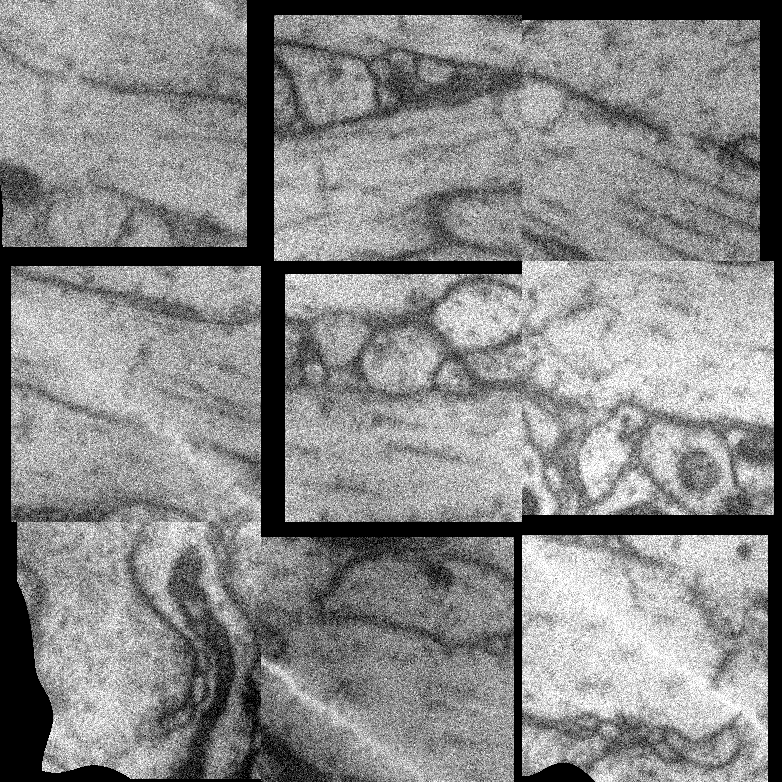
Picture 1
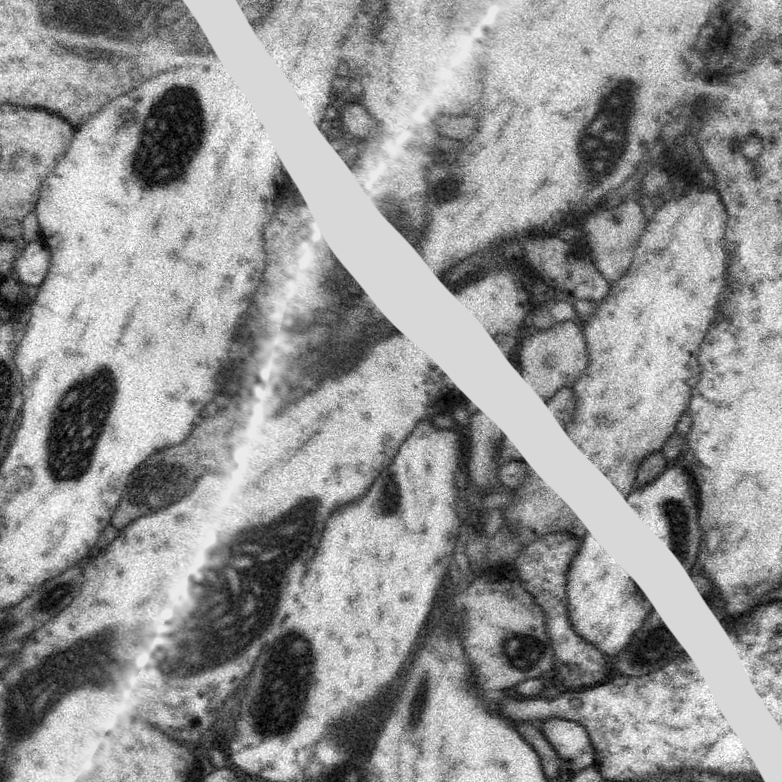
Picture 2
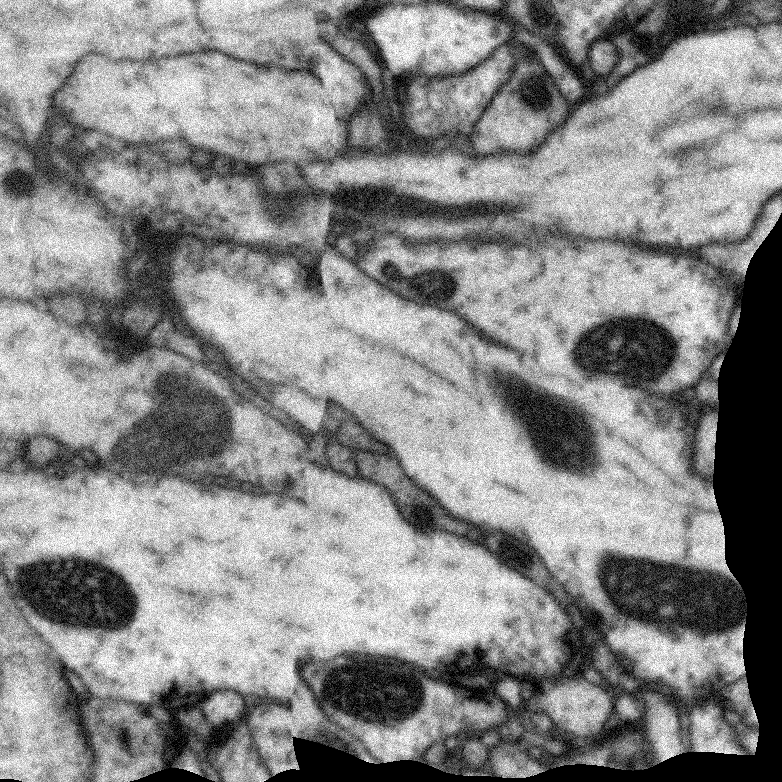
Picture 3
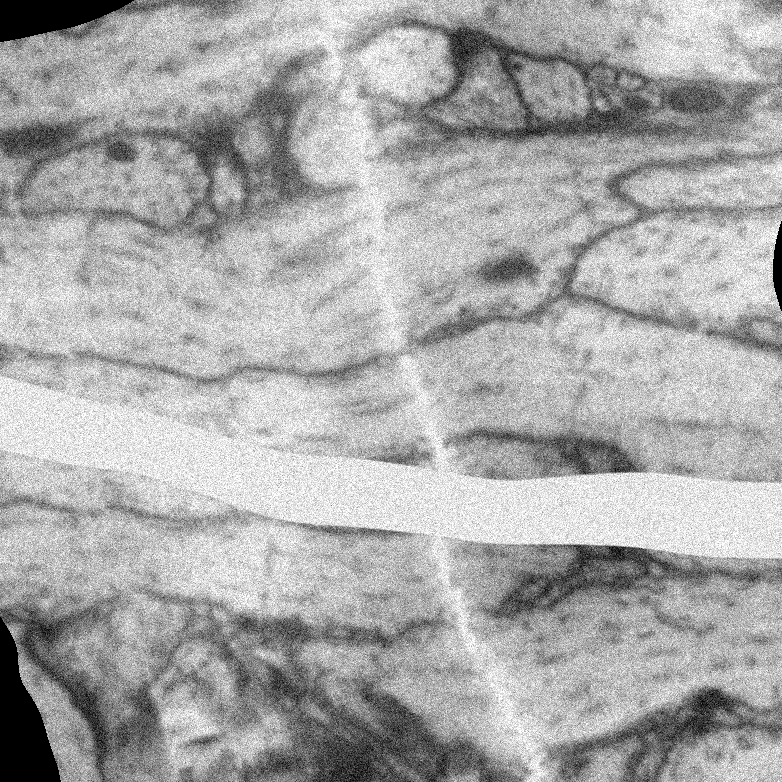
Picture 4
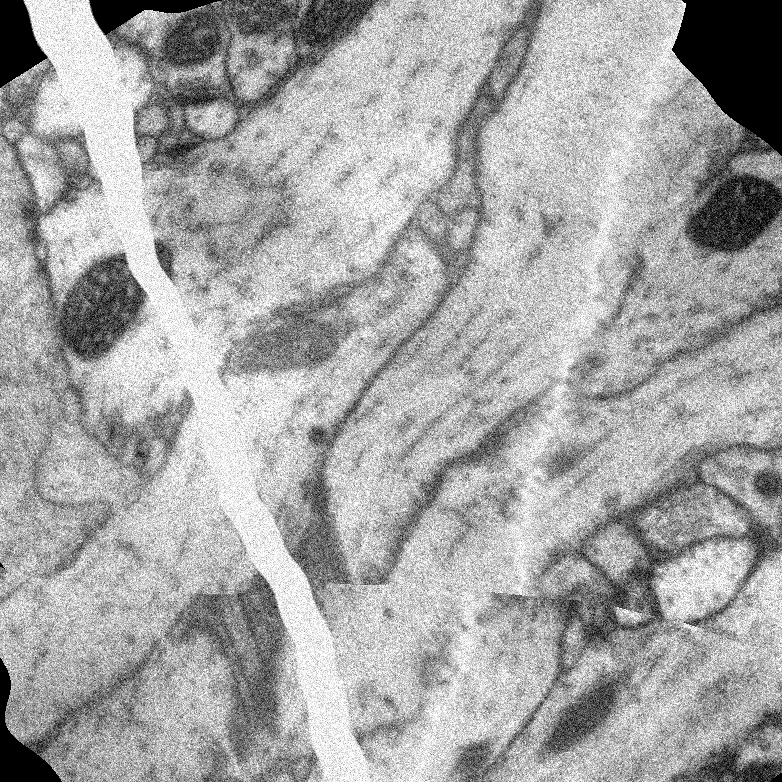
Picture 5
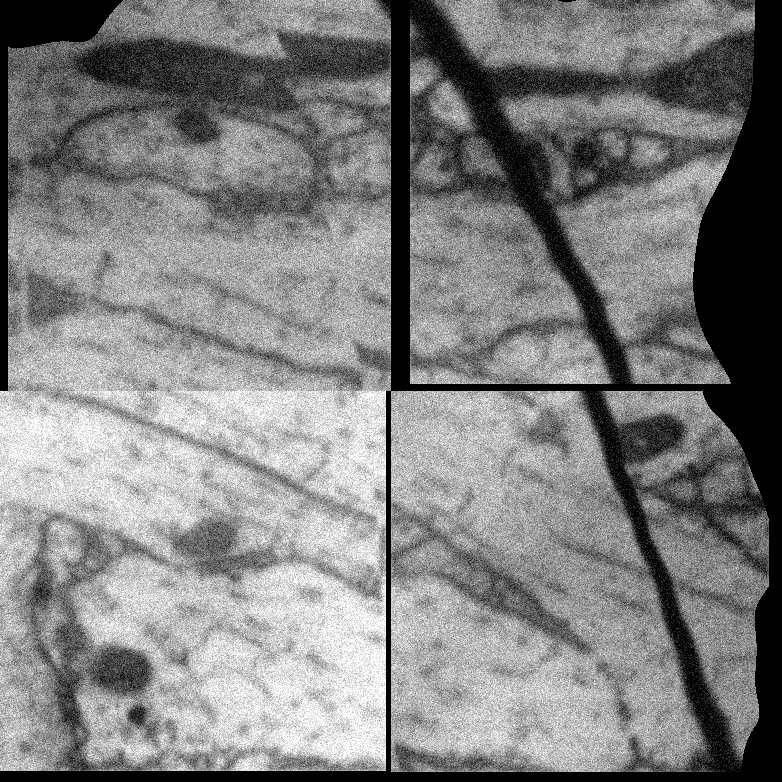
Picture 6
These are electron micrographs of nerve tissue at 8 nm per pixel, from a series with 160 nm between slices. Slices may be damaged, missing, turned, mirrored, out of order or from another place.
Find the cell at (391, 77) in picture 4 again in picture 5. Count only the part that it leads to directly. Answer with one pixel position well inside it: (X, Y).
(695, 584)

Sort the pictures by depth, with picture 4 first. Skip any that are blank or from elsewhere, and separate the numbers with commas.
4, 1, 6, 5, 3, 2

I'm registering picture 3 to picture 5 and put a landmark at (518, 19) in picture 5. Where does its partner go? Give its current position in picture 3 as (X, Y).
(538, 572)

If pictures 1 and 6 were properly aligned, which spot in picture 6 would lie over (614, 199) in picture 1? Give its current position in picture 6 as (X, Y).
(566, 510)

